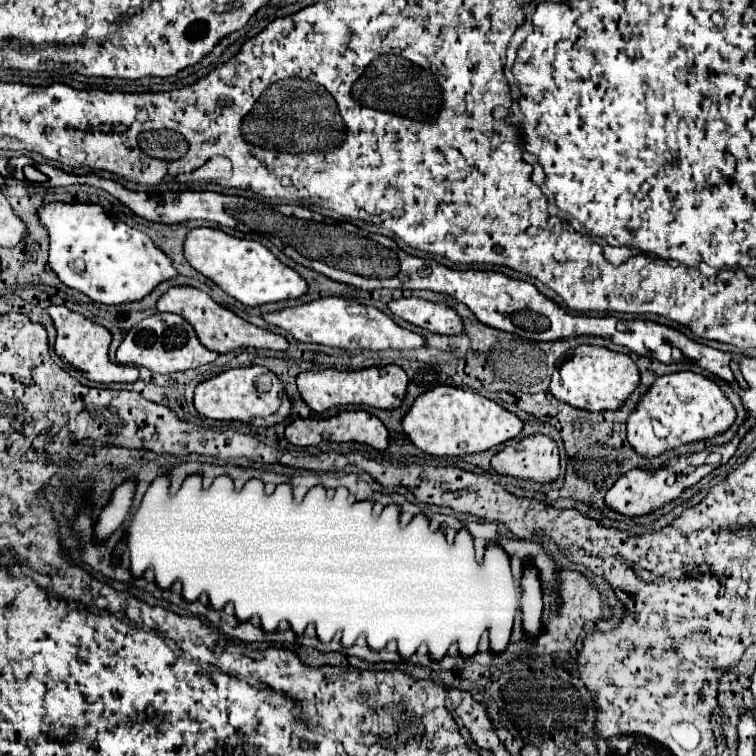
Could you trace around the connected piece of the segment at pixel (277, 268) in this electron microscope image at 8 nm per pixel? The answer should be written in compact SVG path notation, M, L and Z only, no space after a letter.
M194 228L184 242L184 256L192 268L216 282L228 296L244 306L260 306L308 294L308 282L256 240L236 238L214 228Z

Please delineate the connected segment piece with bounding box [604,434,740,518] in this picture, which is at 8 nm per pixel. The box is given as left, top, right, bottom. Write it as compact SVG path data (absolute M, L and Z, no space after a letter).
M736 434L732 442L728 442L728 444L724 444L724 446L716 446L716 462L706 462L710 450L704 450L704 452L698 452L698 454L682 456L682 458L678 458L676 462L670 462L668 466L660 468L658 472L630 470L630 472L624 474L622 478L618 478L616 484L606 492L604 502L606 502L606 506L608 506L612 512L622 514L622 516L628 516L628 518L652 514L654 510L660 510L664 504L676 500L686 488L698 484L706 474L710 474L710 472L716 470L718 466L726 464L726 462L734 456L734 452L738 450L738 444L740 444L740 436Z

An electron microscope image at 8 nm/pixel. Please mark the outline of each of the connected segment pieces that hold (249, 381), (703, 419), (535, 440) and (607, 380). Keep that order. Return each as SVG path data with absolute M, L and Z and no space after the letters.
M264 366L232 368L198 384L194 392L194 406L200 416L212 420L240 420L262 428L276 426L288 420L292 414L292 404L282 382Z
M676 372L656 378L652 388L640 400L638 408L630 414L628 442L638 454L656 458L684 444L712 440L714 436L724 434L734 420L736 410L714 380L696 372Z
M534 434L494 454L492 468L498 474L522 480L534 480L540 484L554 482L560 472L558 446L552 438Z
M578 346L572 350L572 358L568 358L552 376L550 390L552 394L582 410L604 412L604 410L620 410L628 396L636 390L640 382L638 366L630 360L630 356L612 352L604 346Z

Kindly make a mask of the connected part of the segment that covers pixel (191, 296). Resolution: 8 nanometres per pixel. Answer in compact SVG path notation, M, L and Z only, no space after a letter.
M190 286L170 288L158 300L156 308L158 308L158 312L174 312L174 314L180 314L182 318L186 318L194 326L200 342L218 354L226 354L236 348L268 348L268 350L286 350L288 348L288 340L284 336L278 336L270 330L262 330L262 328L238 318L234 312L216 304L206 292L200 292Z

